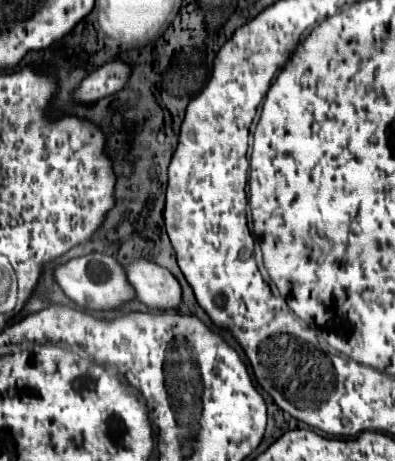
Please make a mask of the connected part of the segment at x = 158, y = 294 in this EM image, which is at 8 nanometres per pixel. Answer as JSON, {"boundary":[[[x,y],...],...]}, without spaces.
{"boundary":[[[132,260],[126,266],[126,272],[130,284],[140,296],[140,302],[144,302],[148,308],[160,312],[180,308],[182,288],[180,282],[170,274],[170,270],[150,260]]]}

